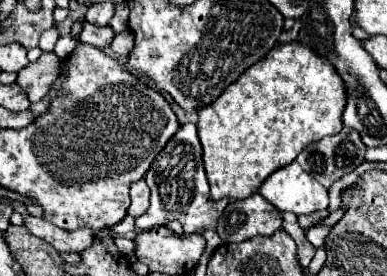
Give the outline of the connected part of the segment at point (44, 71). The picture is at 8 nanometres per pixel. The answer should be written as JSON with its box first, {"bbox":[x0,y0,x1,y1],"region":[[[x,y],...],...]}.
{"bbox":[16,53,60,103],"region":[[[42,53],[36,63],[28,63],[18,71],[16,83],[26,91],[30,103],[48,95],[50,85],[60,77],[60,59],[54,53]]]}

